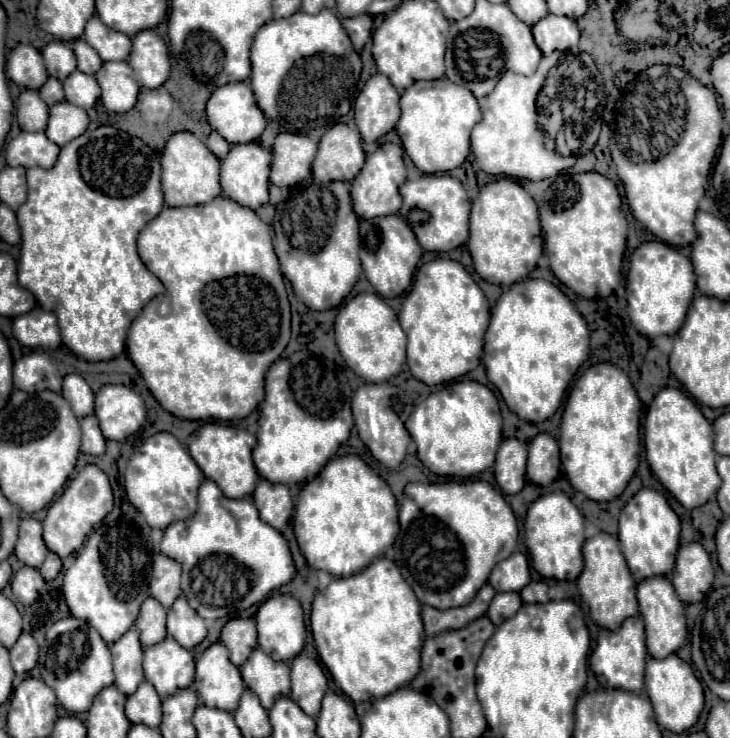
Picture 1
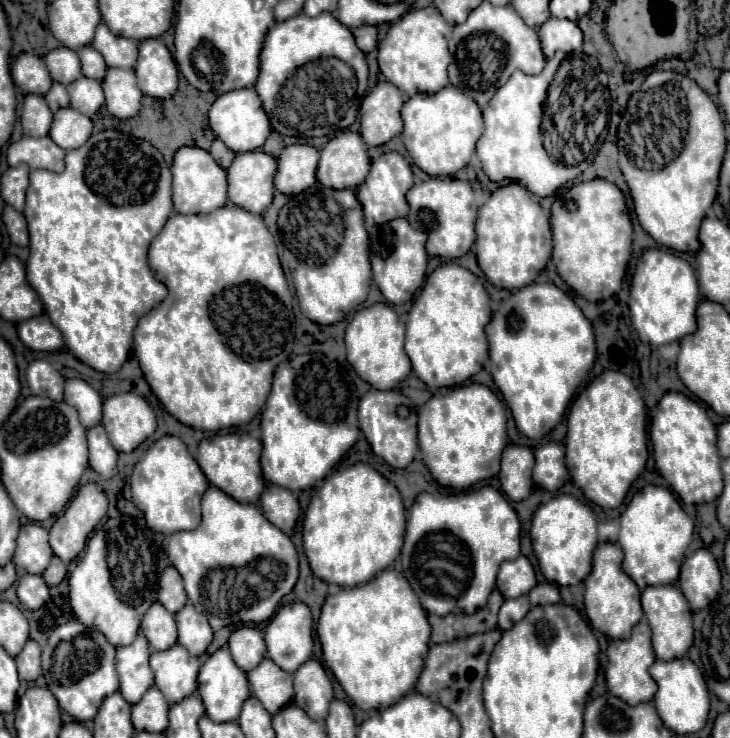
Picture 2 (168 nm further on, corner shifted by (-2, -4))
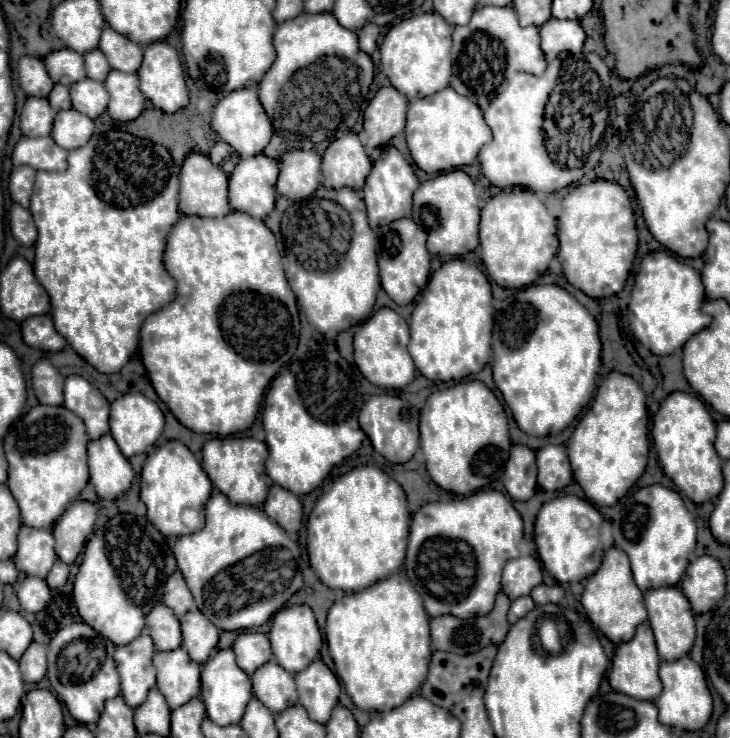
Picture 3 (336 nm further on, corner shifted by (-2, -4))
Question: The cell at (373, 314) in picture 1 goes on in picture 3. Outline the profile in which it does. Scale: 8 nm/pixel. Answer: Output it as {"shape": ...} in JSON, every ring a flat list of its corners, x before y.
{"shape":[[381,308,363,324,359,324,355,332,355,340,353,340,355,364,371,384,389,390,401,390,415,378,415,364,407,352,407,344,409,344,407,322,395,310]]}

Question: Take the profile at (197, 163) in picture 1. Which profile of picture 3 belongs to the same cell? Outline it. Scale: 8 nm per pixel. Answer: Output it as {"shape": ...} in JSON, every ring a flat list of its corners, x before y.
{"shape":[[189,154,181,166,181,192,179,192,179,210,185,216,227,216,231,212,229,200,227,200,227,174,215,166,207,156,203,154]]}

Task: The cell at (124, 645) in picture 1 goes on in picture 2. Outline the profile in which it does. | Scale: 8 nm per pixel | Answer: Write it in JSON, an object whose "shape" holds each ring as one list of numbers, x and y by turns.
{"shape":[[137,634,133,644,117,648,117,672,119,672,119,692,135,704,141,700,145,690,153,684,153,672,149,668,149,644,143,634]]}

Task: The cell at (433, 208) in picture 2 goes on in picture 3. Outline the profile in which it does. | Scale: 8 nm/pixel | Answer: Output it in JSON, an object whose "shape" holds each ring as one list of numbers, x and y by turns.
{"shape":[[463,170,439,174,423,182,413,196,413,220,429,232,427,250,435,256,463,256,479,246,479,198]]}

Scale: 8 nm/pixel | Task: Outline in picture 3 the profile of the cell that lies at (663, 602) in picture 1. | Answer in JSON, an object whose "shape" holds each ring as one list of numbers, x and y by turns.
{"shape":[[657,588,649,590,645,594,645,606,649,612,649,622,657,640,657,650,663,660,677,660,681,656,687,656,695,642,695,614,691,610,689,600,685,600,685,594,681,588]]}

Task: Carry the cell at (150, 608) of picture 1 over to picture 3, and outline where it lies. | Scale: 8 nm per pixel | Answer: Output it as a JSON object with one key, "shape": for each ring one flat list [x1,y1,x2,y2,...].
{"shape":[[155,604,153,612,147,616,147,628,149,636,155,642,157,650,173,650,181,646,181,628,179,620,175,618,173,610,165,604]]}

